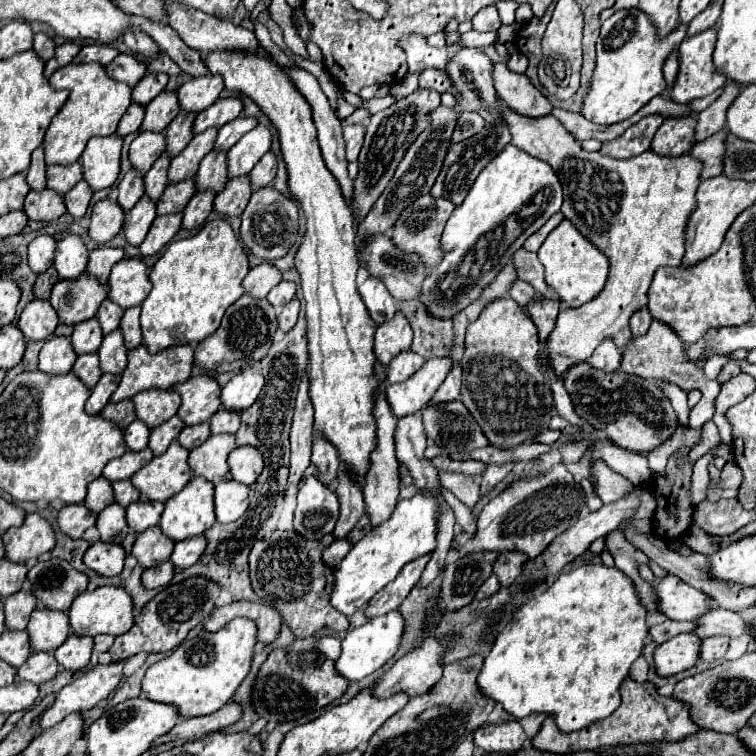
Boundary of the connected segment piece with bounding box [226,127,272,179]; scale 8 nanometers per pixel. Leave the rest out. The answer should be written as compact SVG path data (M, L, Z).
M254 127L250 133L246 133L230 151L228 151L228 179L248 175L252 167L262 159L264 153L268 153L272 143L272 135L266 127Z

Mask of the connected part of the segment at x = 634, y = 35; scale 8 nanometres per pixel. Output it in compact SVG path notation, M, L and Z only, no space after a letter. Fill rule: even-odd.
M638 7L620 9L602 23L602 31L596 43L596 69L592 75L592 87L584 99L582 115L598 125L612 125L630 119L652 97L660 95L666 87L662 67L670 53L674 53L686 37L688 25L680 23L668 37L656 37L656 29Z

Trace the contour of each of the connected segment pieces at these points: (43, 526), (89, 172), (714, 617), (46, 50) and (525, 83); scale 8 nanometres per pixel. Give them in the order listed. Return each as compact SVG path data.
M38 513L26 515L20 527L8 529L4 535L6 557L16 563L26 563L32 557L48 553L56 545L54 531Z
M116 135L92 137L80 157L84 181L88 181L92 191L108 189L120 173L120 149L122 139Z
M712 609L698 621L698 635L708 637L708 635L728 635L728 637L740 637L740 635L750 635L752 637L752 625L744 621L740 613L726 611L726 609Z
M38 33L36 37L34 37L34 51L36 51L36 55L42 59L42 61L48 61L52 55L54 55L54 41L48 37L48 35L44 35L44 33Z
M494 63L492 67L494 89L506 101L510 109L528 117L542 117L552 111L550 101L530 83L530 79L522 73L510 71L504 63Z

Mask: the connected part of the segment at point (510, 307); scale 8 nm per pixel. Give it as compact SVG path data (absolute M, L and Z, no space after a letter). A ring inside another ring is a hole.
M510 297L494 299L488 307L482 309L480 317L468 325L466 331L466 353L462 357L464 369L464 385L460 401L468 407L476 423L482 427L488 441L502 449L512 449L522 445L524 441L532 441L538 433L542 433L550 425L550 417L554 415L554 399L552 391L546 387L546 377L540 361L540 341L538 331L528 313L518 307Z

